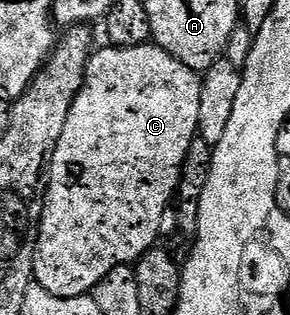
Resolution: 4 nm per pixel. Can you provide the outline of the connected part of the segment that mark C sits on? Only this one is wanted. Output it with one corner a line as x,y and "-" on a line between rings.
155,43
125,49
103,48
97,48
88,61
84,86
74,99
74,107
70,107
70,115
66,118
66,128
62,130
62,139
58,139
58,147
54,147
50,164
46,169
46,188
43,190
44,210
40,216
40,234
34,251
32,275
35,284
46,287
50,295
59,297
82,297
91,294
92,288
103,277
110,275
114,267
132,265
139,261
142,255
146,255
146,251
157,248
159,241
156,240
159,239
160,228
164,225
164,212
167,211
168,204
170,204
170,209
180,188
180,172
182,163
186,159
186,151
190,151
190,143
198,137
198,103
202,99
201,74
186,67
186,63
178,63
174,55
170,55

